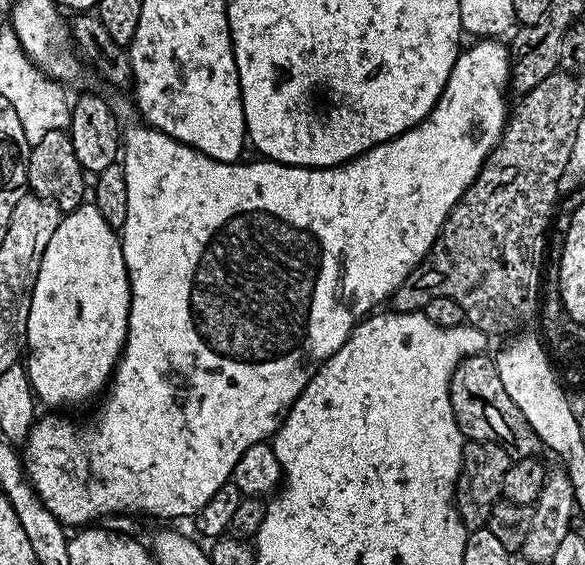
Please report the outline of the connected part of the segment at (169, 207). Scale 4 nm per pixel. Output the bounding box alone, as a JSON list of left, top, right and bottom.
[23,37,509,529]

